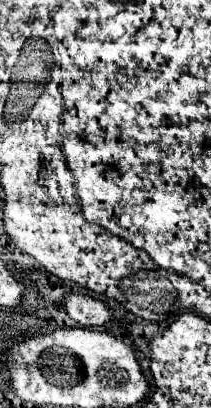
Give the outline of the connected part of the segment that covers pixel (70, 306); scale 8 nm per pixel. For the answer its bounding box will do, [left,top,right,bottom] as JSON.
[63,294,111,328]

